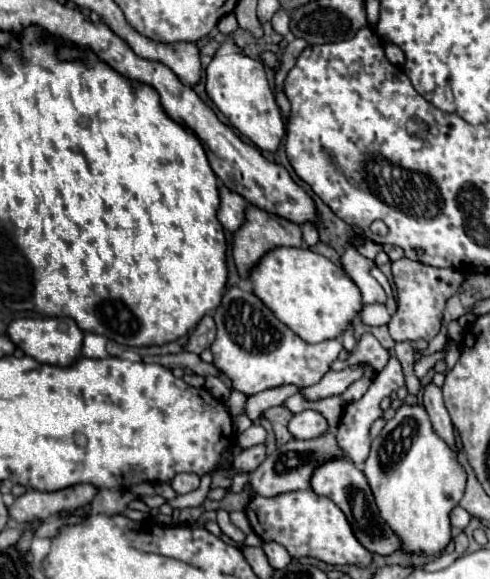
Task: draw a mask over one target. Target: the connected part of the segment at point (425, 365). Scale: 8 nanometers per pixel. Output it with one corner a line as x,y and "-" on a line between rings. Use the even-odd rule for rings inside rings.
440,349
440,351
436,351
436,353
432,353
432,355
426,355
426,357
420,357
418,359
418,363
414,365
414,373
422,379
434,365
436,365
436,361
442,361
446,357
446,349

